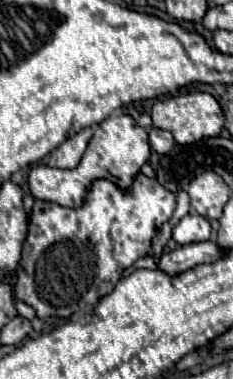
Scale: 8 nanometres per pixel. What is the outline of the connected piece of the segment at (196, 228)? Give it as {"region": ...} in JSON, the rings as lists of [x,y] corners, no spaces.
{"region":[[[188,214],[184,216],[178,226],[172,230],[172,238],[178,244],[194,244],[194,242],[206,242],[210,240],[210,222],[200,214]]]}

